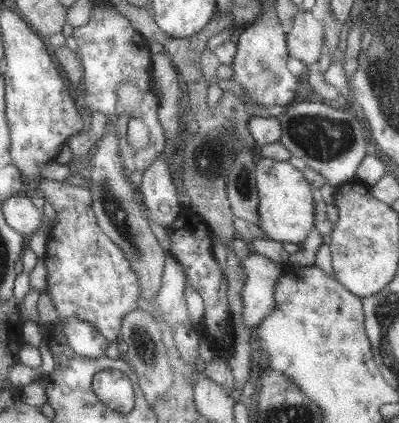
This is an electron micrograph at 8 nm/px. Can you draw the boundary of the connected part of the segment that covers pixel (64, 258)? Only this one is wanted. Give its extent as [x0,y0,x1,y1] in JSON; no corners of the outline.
[37,179,143,358]

